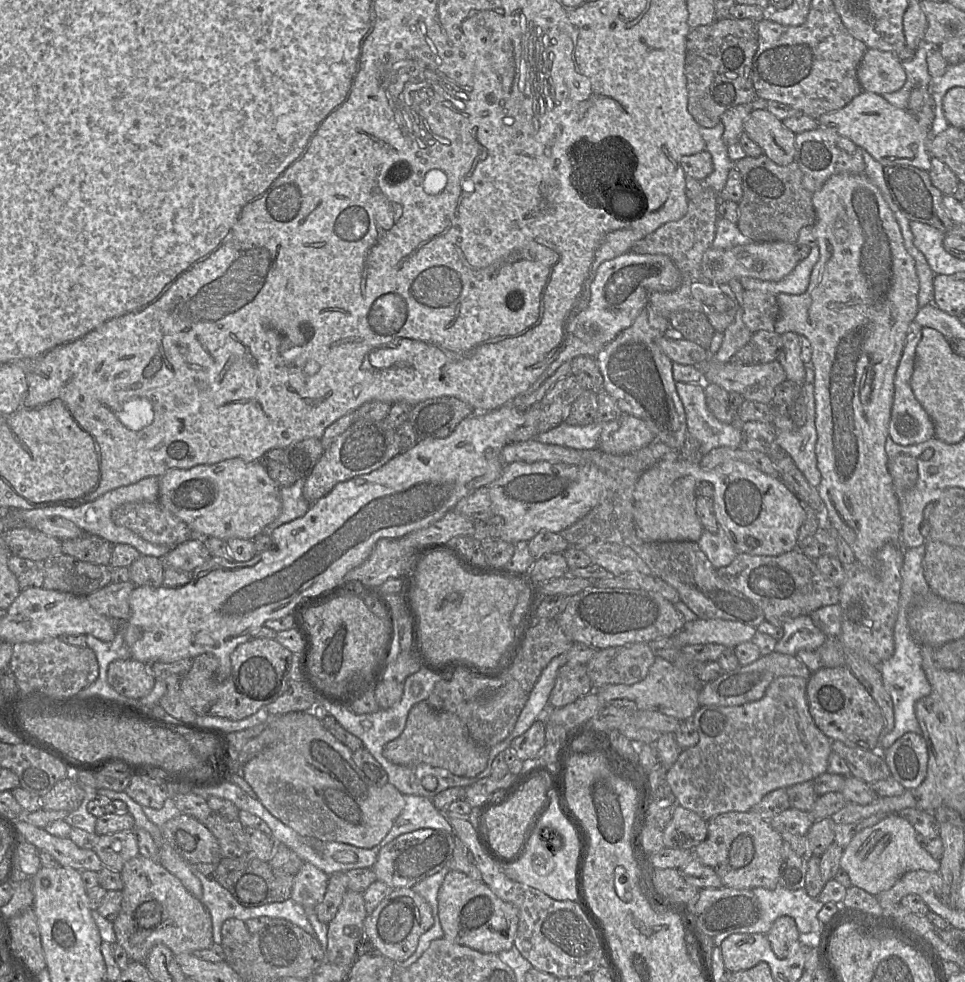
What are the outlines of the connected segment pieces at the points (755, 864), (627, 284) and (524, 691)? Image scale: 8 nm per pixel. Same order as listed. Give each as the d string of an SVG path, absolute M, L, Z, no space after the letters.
M750 811L727 812L708 820L707 829L707 838L694 848L694 856L715 870L723 887L774 890L778 886L784 840L769 821Z
M627 252L607 260L597 268L589 285L587 307L568 320L567 332L586 343L607 345L633 324L652 293L674 291L681 281L680 271L666 255Z
M542 619L532 626L517 650L512 664L494 679L477 677L458 669L451 678L439 681L427 702L436 710L457 715L470 737L478 745L491 749L506 739L514 729L529 695L549 662L565 654L573 642L561 629L557 619Z

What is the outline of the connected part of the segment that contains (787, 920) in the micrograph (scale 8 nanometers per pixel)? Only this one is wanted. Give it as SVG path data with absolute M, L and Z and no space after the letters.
M790 916L777 918L766 933L766 937L773 952L780 959L786 958L792 949L800 946L800 933L795 920Z

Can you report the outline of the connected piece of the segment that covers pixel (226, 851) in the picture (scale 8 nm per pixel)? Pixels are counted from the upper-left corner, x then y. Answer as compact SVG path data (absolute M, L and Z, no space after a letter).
M211 813L203 823L216 837L222 857L238 857L247 852L247 839L244 826L239 819L226 820Z

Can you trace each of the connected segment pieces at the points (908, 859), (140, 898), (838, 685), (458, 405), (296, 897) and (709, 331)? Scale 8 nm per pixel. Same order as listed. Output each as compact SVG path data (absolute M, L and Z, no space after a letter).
M888 814L877 824L857 833L844 849L840 867L848 874L853 886L872 895L889 890L909 871L938 872L940 860L934 859L916 840L916 831L904 818Z
M139 854L126 862L120 873L124 883L122 902L119 914L113 921L113 928L116 943L125 950L131 961L144 963L149 951L156 944L166 945L177 956L207 949L214 943L212 939L212 919L207 908L201 900L195 898L184 887L176 876L171 874L159 862Z
M846 665L813 672L807 682L806 698L816 726L829 739L863 750L873 750L879 743L885 724L883 712Z
M440 396L424 400L412 408L409 422L418 441L446 438L458 424L475 413L468 403L453 397Z
M303 862L295 874L290 898L306 911L314 911L325 895L329 875L314 865Z
M682 310L669 316L670 327L678 330L684 339L708 350L715 330L703 312Z

